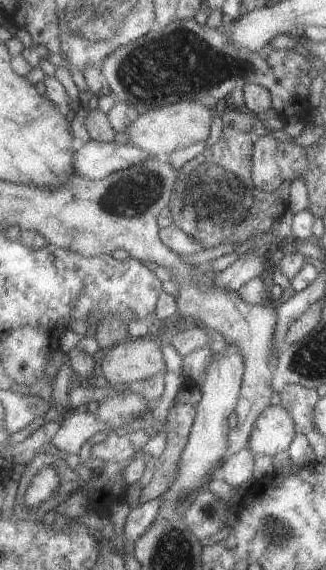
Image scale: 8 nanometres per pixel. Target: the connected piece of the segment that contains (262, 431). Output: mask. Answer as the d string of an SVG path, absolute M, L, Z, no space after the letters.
M280 404L270 406L264 410L264 414L256 422L256 430L252 432L250 450L256 456L276 456L278 452L284 452L290 448L296 432L296 420L294 416Z

